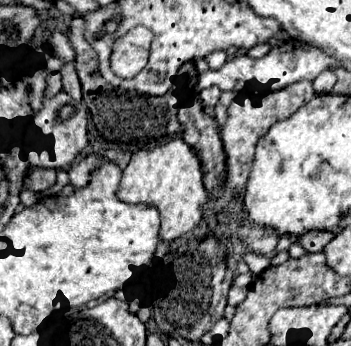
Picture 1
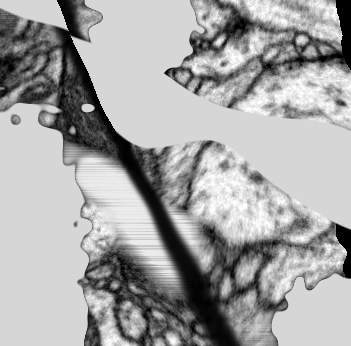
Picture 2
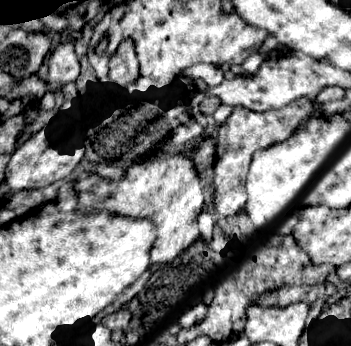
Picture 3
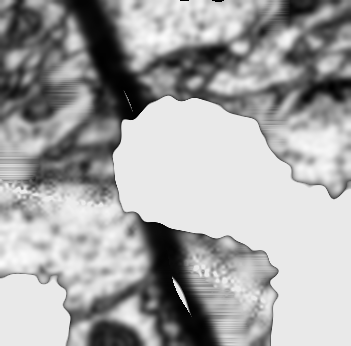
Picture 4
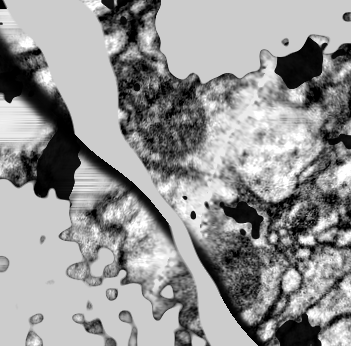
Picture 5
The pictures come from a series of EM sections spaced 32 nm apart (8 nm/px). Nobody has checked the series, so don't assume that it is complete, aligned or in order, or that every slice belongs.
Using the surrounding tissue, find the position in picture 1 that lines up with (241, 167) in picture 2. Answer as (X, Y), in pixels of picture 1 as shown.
(298, 169)

